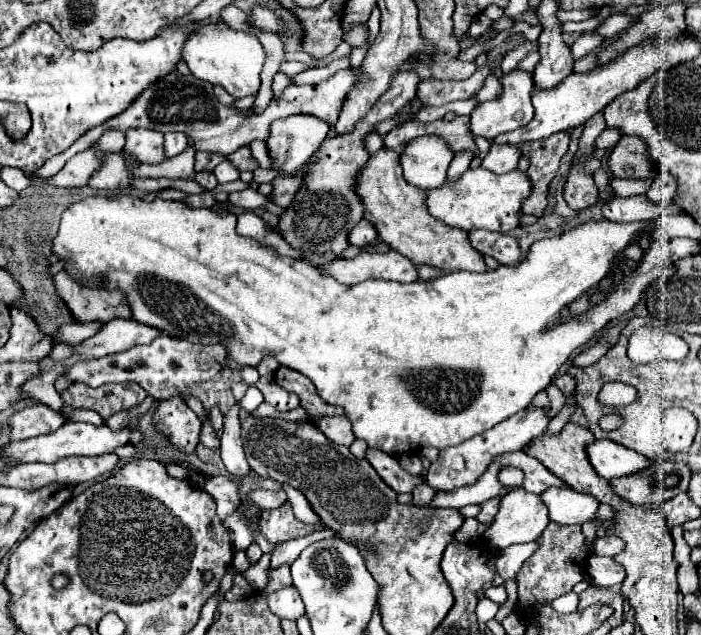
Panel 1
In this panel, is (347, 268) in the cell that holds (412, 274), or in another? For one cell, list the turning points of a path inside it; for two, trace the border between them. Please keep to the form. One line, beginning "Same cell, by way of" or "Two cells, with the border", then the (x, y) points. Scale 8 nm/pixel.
Same cell, by way of (401, 277), (391, 264)

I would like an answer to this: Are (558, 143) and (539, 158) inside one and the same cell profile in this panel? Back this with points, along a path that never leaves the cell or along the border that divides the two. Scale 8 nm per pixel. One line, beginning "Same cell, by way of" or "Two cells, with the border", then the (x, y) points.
Same cell, by way of (550, 151)

